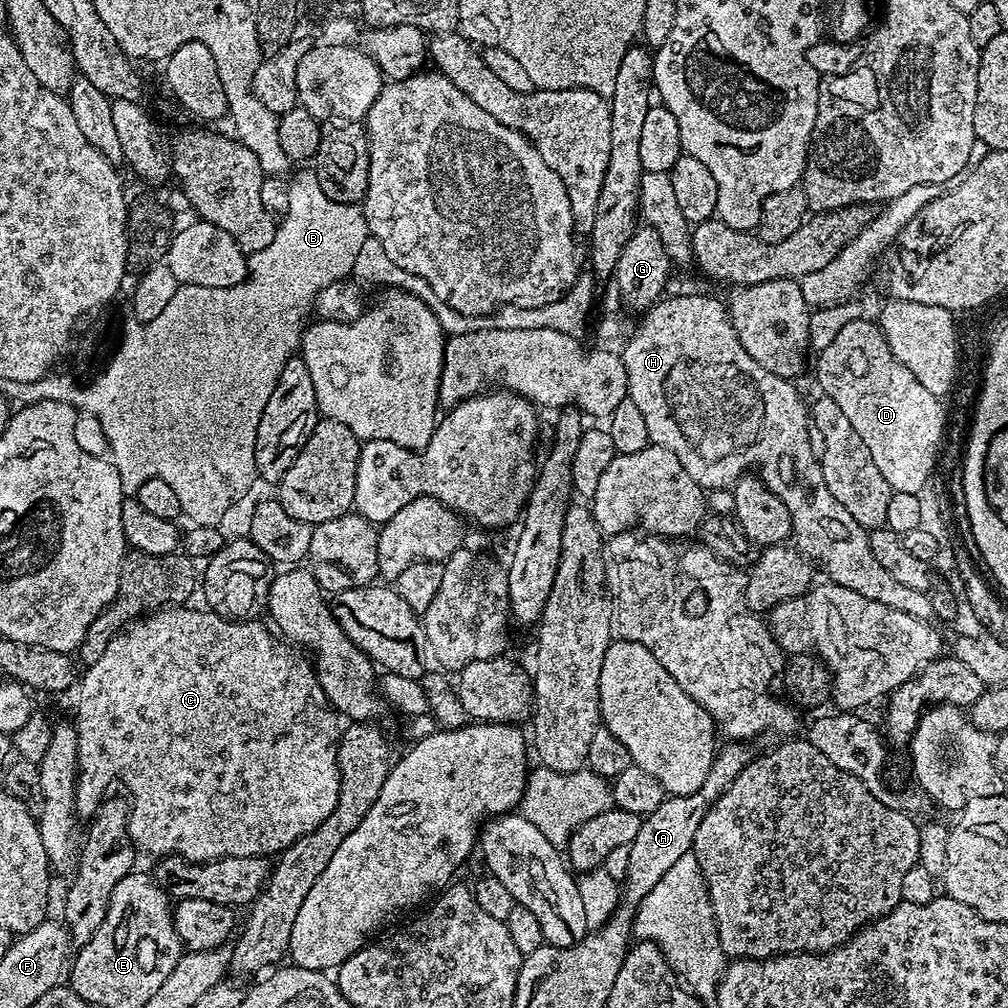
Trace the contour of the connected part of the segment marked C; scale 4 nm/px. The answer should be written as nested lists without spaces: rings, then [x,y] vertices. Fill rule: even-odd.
[[[192,607],[157,608],[147,616],[132,621],[109,642],[106,650],[102,650],[102,658],[98,658],[98,662],[83,669],[78,680],[80,693],[76,696],[74,717],[78,736],[76,811],[81,817],[95,816],[100,803],[109,795],[108,787],[115,780],[121,780],[128,787],[126,796],[130,801],[128,837],[141,853],[149,852],[152,858],[180,856],[184,860],[193,860],[196,864],[204,864],[208,860],[221,860],[227,856],[272,858],[294,842],[298,842],[298,838],[310,834],[310,830],[326,822],[326,818],[330,818],[340,793],[338,746],[342,720],[336,709],[328,703],[316,677],[315,667],[307,659],[299,660],[287,643],[277,639],[267,623],[260,624],[259,619],[227,620],[217,612],[205,610],[203,607]]]

